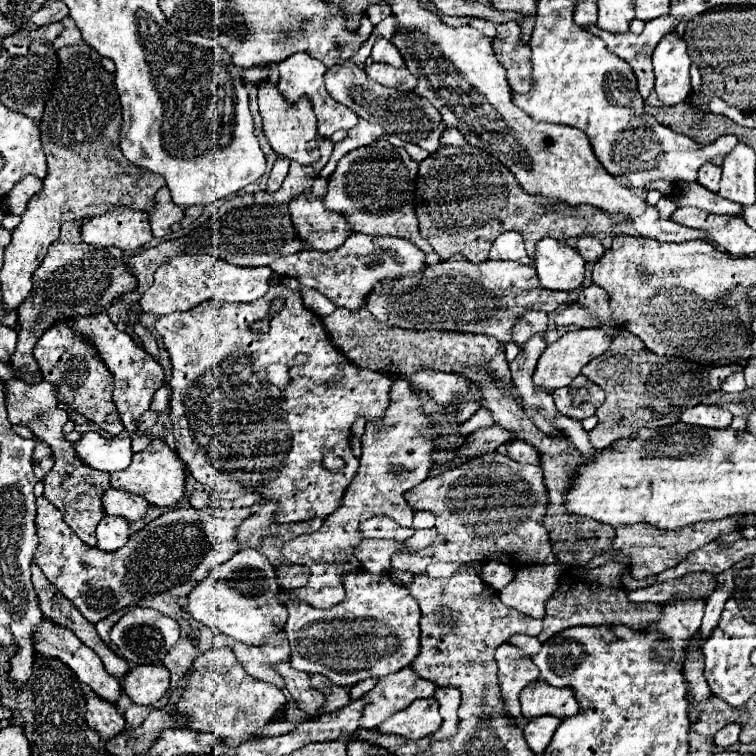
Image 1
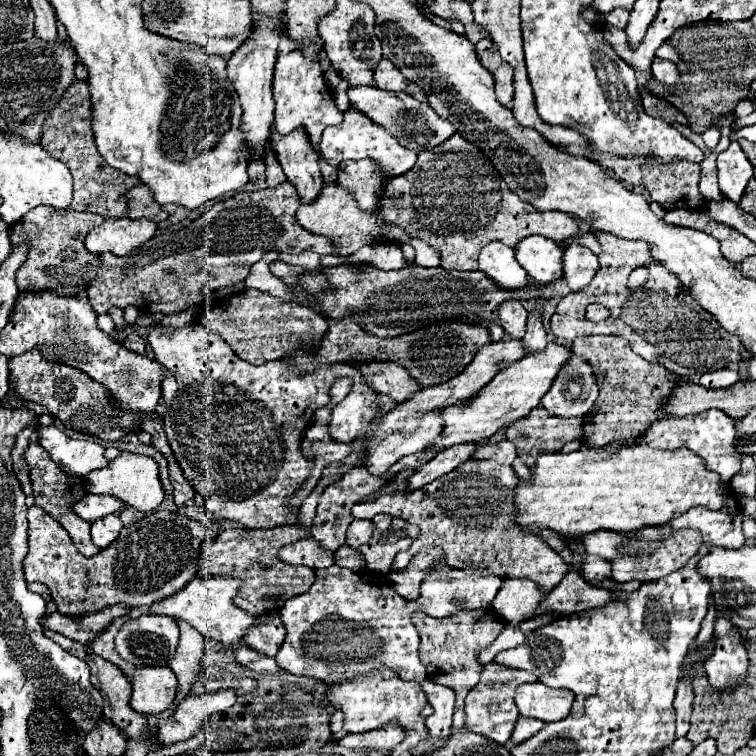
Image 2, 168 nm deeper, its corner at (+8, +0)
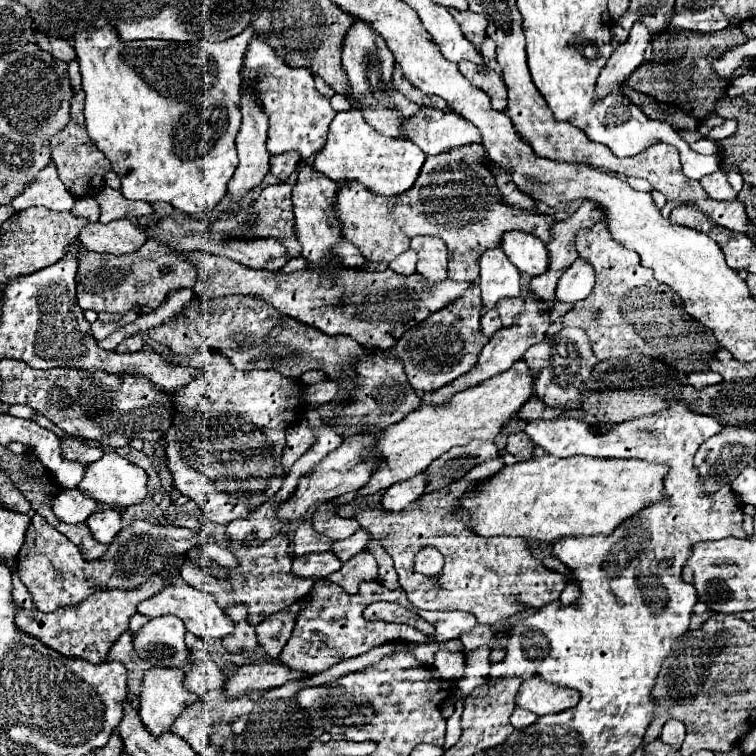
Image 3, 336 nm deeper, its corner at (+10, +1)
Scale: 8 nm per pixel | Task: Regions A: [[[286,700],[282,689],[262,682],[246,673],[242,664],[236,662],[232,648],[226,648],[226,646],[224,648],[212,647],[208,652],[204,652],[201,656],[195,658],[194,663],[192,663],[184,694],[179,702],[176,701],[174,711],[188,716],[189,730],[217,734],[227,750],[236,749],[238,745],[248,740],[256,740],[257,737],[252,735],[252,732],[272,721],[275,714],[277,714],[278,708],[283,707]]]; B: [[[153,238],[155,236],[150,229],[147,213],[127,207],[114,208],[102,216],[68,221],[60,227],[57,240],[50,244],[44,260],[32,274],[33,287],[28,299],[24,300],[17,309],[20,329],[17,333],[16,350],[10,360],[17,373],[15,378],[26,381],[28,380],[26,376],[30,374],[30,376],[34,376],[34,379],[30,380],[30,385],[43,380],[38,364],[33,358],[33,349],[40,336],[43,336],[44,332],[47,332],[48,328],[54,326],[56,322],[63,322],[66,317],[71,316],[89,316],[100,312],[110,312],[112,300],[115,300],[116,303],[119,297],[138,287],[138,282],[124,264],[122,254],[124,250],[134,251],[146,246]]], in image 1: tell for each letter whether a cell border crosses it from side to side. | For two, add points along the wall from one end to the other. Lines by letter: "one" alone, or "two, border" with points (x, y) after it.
A: one
B: two, border (84, 220), (80, 225), (80, 237), (86, 243), (100, 246), (115, 246), (122, 251)

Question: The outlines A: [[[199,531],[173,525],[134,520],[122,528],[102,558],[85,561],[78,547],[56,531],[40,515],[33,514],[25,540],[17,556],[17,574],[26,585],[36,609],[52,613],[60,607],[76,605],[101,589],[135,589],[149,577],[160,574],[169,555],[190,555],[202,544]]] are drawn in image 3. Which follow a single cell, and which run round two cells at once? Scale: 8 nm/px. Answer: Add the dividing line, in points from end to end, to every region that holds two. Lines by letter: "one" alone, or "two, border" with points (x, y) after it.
A: one

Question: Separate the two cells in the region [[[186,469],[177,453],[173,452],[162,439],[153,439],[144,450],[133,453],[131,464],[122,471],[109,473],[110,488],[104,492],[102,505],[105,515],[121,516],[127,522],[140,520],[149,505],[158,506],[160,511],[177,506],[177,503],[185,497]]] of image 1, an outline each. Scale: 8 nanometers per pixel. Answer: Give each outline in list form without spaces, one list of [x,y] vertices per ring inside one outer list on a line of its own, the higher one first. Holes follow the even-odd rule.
[[[153,439],[144,450],[133,453],[131,464],[122,471],[109,473],[111,488],[131,492],[144,498],[149,505],[158,506],[160,511],[177,506],[185,497],[186,469],[177,453],[162,439]]]
[[[111,487],[103,494],[102,505],[105,515],[121,516],[127,522],[140,520],[149,506],[141,496]]]

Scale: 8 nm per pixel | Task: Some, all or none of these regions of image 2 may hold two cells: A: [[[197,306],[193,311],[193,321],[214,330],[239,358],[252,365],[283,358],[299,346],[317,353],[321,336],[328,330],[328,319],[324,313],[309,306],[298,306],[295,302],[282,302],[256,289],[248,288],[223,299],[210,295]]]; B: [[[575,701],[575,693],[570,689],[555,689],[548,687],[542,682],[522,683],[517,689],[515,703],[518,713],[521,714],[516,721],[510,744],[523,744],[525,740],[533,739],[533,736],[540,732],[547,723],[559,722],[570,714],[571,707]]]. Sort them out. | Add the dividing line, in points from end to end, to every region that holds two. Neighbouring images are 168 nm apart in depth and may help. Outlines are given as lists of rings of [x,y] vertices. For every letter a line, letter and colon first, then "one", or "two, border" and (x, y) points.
A: one
B: two, border (520, 715), (537, 717), (547, 722)

